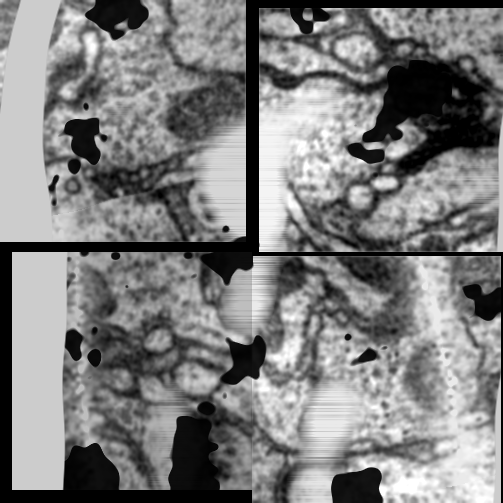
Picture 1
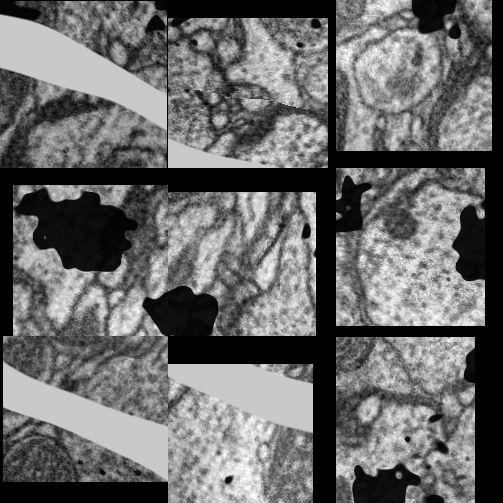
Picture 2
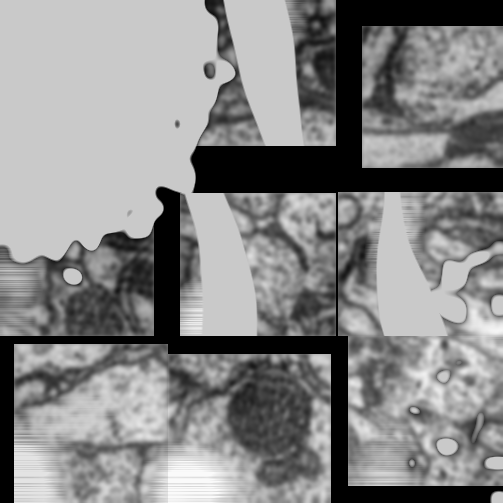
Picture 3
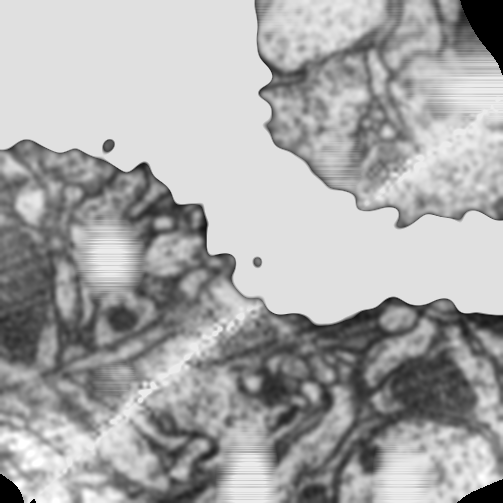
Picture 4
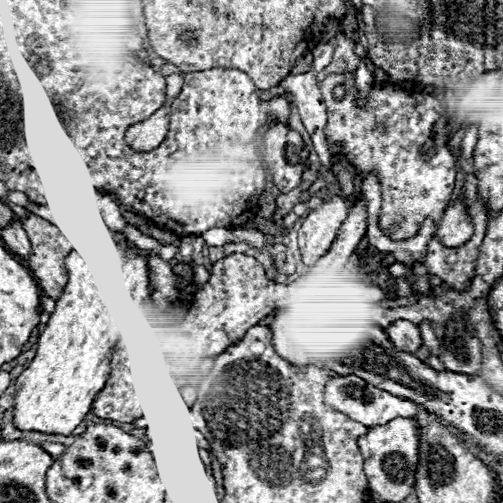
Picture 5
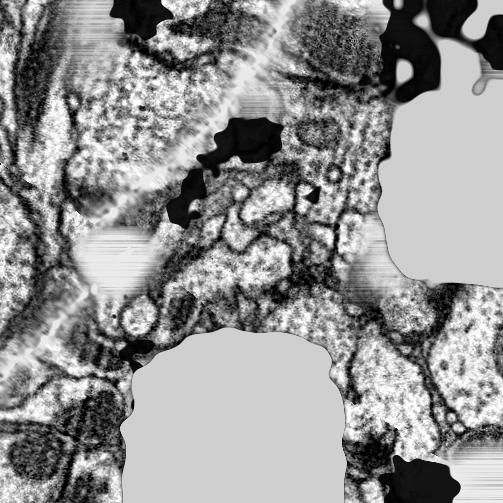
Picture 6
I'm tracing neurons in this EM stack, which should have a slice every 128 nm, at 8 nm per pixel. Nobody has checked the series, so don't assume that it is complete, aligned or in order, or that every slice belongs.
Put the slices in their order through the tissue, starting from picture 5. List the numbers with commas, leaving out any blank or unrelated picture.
5, 3, 6, 4, 2, 1

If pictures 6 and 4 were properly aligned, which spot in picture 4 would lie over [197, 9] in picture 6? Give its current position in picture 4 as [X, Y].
[62, 421]

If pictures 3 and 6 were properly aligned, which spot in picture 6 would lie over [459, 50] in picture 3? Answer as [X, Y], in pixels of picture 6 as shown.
[150, 114]

